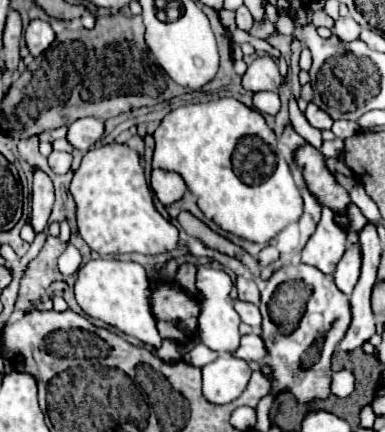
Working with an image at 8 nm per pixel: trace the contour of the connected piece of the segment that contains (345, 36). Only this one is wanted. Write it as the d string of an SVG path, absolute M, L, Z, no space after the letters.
M339 17L335 21L335 35L341 39L341 41L353 41L359 37L359 25L357 21L353 21L351 17Z

